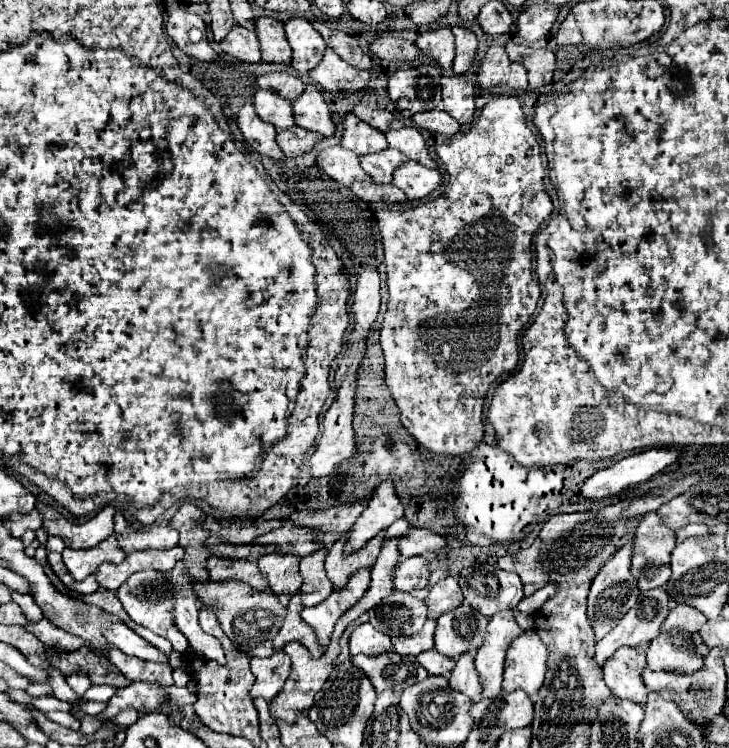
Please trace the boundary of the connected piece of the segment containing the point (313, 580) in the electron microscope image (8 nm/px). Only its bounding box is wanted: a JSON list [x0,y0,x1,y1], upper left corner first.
[299,549,333,607]

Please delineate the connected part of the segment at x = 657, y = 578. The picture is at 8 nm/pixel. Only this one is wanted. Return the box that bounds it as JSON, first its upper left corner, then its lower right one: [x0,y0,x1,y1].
[631,513,675,591]

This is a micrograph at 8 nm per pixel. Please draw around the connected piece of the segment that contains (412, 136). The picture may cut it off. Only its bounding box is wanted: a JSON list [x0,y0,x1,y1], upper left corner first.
[385,127,435,167]

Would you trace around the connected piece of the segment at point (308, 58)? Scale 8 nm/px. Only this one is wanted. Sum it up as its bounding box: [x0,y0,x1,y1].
[285,17,327,73]

